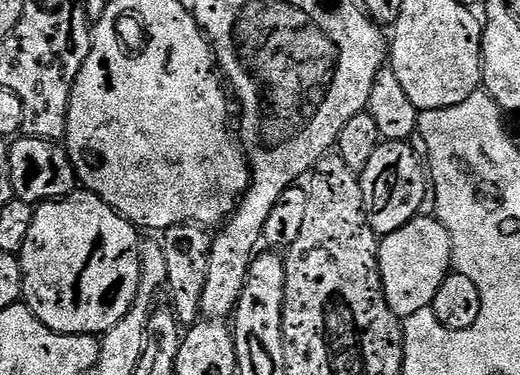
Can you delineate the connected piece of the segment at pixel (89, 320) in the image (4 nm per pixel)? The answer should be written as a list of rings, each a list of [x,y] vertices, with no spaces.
[[[81,189],[79,192],[73,192],[64,198],[57,198],[54,202],[41,202],[35,207],[36,215],[34,224],[30,226],[30,236],[26,238],[26,244],[20,249],[19,259],[24,272],[24,297],[23,301],[50,328],[55,334],[94,334],[103,336],[107,334],[110,328],[114,328],[136,305],[141,297],[140,293],[140,251],[142,249],[142,238],[139,238],[137,227],[117,212],[110,204],[106,204],[92,193],[91,190]]]

